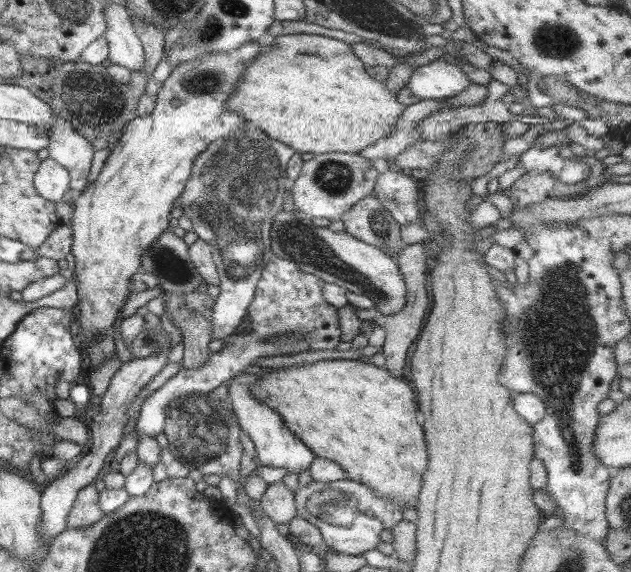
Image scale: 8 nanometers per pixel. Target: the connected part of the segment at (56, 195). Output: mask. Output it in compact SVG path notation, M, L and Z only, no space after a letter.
M48 156L36 171L34 186L38 194L51 203L60 202L65 192L70 191L70 175L68 170Z

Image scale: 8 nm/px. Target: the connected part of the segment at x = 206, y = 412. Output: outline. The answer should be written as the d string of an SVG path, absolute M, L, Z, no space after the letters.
M192 393L186 394L186 396L180 396L180 398L168 404L164 412L166 422L163 432L170 439L168 450L175 459L188 465L191 470L199 470L203 475L228 477L234 482L236 489L244 486L245 478L239 478L243 454L243 446L240 443L242 428L240 428L238 418L234 415L234 412L225 410L222 406L222 401L209 397L207 393Z

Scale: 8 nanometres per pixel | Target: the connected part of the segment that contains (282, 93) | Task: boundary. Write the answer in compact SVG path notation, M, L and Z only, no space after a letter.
M280 38L271 39L269 52L258 54L246 67L246 74L225 101L225 110L235 113L246 122L256 122L268 136L290 146L296 153L328 152L358 153L396 129L398 118L406 107L398 103L396 94L383 81L368 75L367 65L350 52L339 56L320 58L314 54L301 54L282 44Z

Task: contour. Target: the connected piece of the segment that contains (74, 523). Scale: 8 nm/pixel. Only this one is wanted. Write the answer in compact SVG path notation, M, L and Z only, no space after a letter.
M94 485L86 486L79 491L77 500L68 514L67 529L93 526L104 516L105 513L99 504L98 490Z

